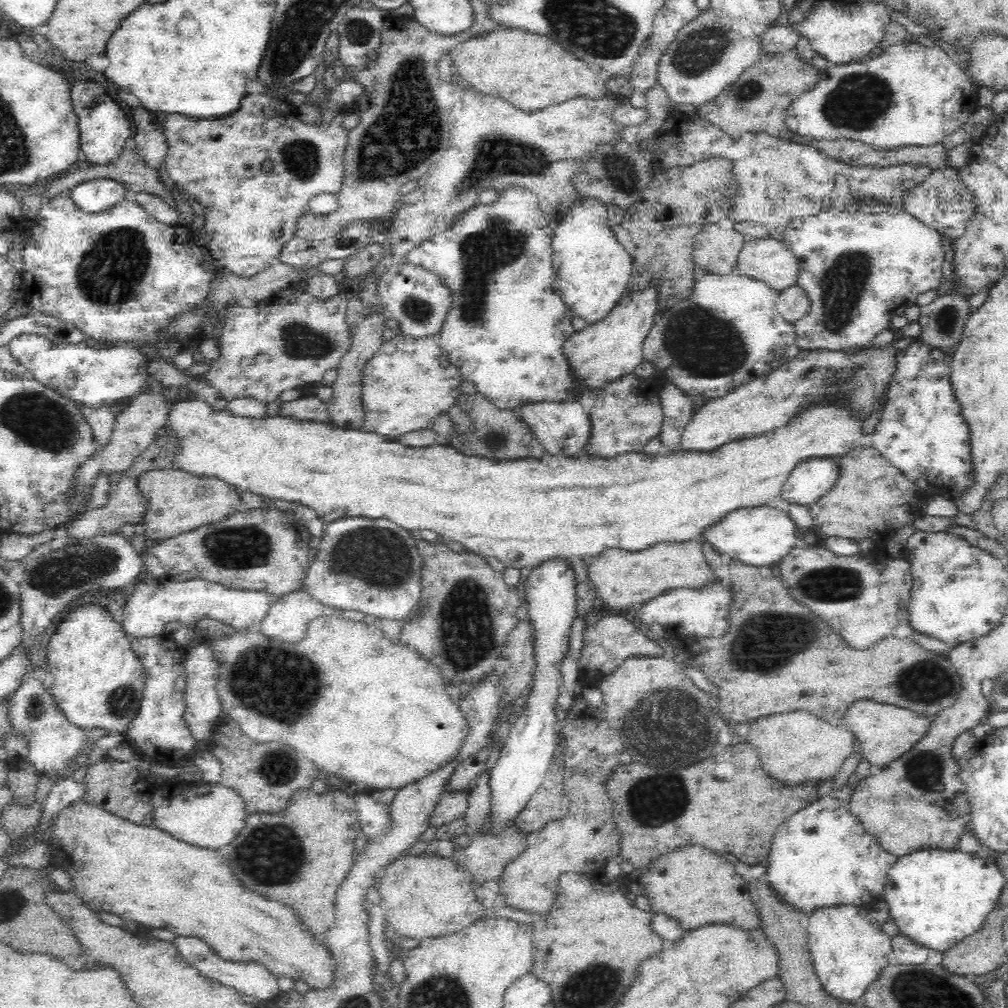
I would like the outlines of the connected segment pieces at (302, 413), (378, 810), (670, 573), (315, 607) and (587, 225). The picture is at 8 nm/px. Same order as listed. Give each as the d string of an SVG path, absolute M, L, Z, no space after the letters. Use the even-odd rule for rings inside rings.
M313 393L293 402L278 402L276 416L298 422L324 422L329 419L327 404Z
M349 785L347 787L357 803L357 816L361 823L361 832L368 839L374 838L376 834L384 832L388 826L388 814L385 813L385 804L372 800L370 793L363 785Z
M692 538L682 542L659 542L639 551L605 548L582 561L592 592L602 600L606 611L618 613L637 609L667 590L697 587L706 584L710 577L717 578L704 560L701 545L698 538Z
M296 590L277 597L259 629L270 637L297 641L304 636L307 624L313 618L333 614L338 615L339 611L321 606L312 597Z
M578 199L560 216L557 225L552 227L551 236L553 270L552 286L555 292L563 298L564 303L572 309L576 316L586 320L586 323L598 322L622 298L627 290L627 284L632 272L632 257L620 244L614 231L607 224L606 205L598 199Z

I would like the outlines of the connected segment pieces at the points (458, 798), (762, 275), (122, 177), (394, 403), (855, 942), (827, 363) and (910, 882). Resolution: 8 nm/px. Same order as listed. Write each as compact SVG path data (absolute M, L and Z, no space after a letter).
M449 789L442 794L432 814L432 827L439 828L465 816L469 806L469 789Z
M771 236L746 239L735 265L738 274L760 279L778 292L797 282L795 254L783 241Z
M127 142L123 150L120 151L120 154L115 156L115 159L112 159L111 161L106 161L105 163L93 162L92 164L91 162L88 162L86 164L79 164L78 166L82 166L82 168L76 168L72 174L68 174L68 176L64 176L64 178L60 178L60 180L52 182L52 184L50 184L50 186L48 186L48 188L42 192L42 198L52 200L52 198L60 196L62 192L70 193L79 184L104 177L122 182L123 185L128 187L128 190L143 190L152 192L153 195L156 194L156 196L159 196L166 204L174 204L174 199L172 200L172 191L164 192L165 188L161 185L159 180L156 180L155 174L153 174L151 170L148 170L147 166L142 164L142 161L137 157L134 144L132 142Z
M398 334L386 340L369 360L362 378L364 420L362 430L395 440L403 434L432 425L433 420L445 414L460 425L460 431L469 425L469 418L457 405L461 398L464 378L457 367L450 365L442 355L434 335L415 338Z
M836 906L830 910L818 910L808 919L807 946L810 958L819 978L822 990L836 1002L856 1005L863 1000L868 985L874 982L884 968L893 963L891 939L866 909L856 906Z
M872 344L851 351L799 350L794 358L746 382L727 396L712 399L689 419L680 448L710 452L729 442L762 436L770 430L788 426L816 406L845 410L858 423L868 422L882 407L898 370L898 357L905 352L895 344Z
M925 847L899 857L890 868L886 882L883 899L888 902L890 914L899 930L928 949L943 953L982 926L988 913L996 906L1006 878L993 854L984 848L976 853L962 852L958 847Z

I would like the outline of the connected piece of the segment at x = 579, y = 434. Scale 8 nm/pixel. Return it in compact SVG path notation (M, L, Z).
M578 402L526 405L522 406L522 409L517 413L521 420L526 421L532 427L546 452L551 455L564 456L565 458L591 455L592 421Z

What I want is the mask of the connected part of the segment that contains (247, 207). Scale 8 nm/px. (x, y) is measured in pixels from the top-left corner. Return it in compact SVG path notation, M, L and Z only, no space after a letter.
M324 85L324 88L318 90L318 96L314 98L313 104L318 108L318 120L316 122L302 122L296 119L297 107L291 105L286 100L280 100L280 96L272 93L254 94L244 98L242 108L238 112L227 116L227 118L218 118L214 120L194 120L193 117L185 114L168 114L164 120L164 137L168 143L168 152L164 157L163 170L167 173L167 178L175 182L179 192L185 192L185 196L192 198L194 202L202 204L205 214L205 223L201 230L200 248L209 256L209 259L220 267L226 267L242 276L250 276L257 273L260 268L277 258L278 251L285 242L288 242L293 236L296 219L306 212L307 204L310 198L318 193L328 193L338 195L346 176L346 167L344 167L344 158L346 158L346 148L348 146L348 136L351 130L344 128L344 118L348 114L347 105L332 105L332 94L334 88Z

